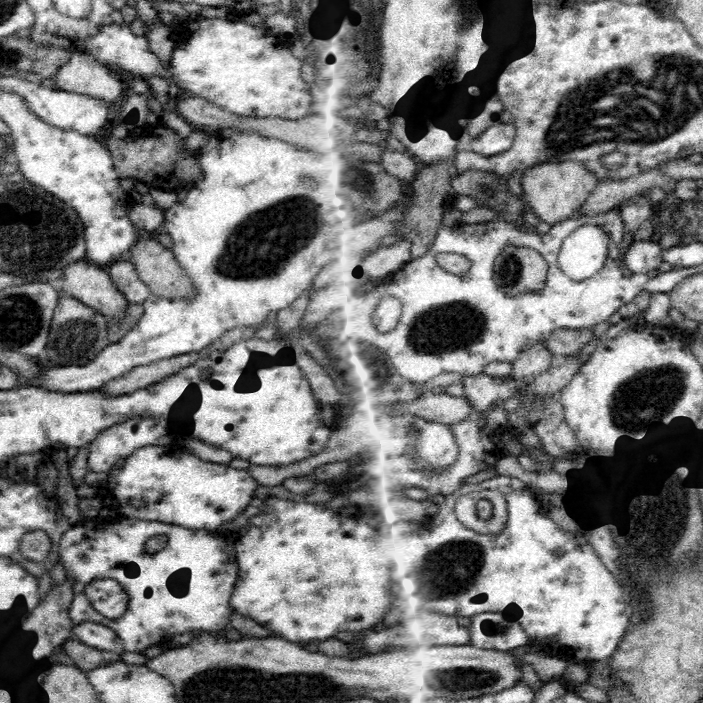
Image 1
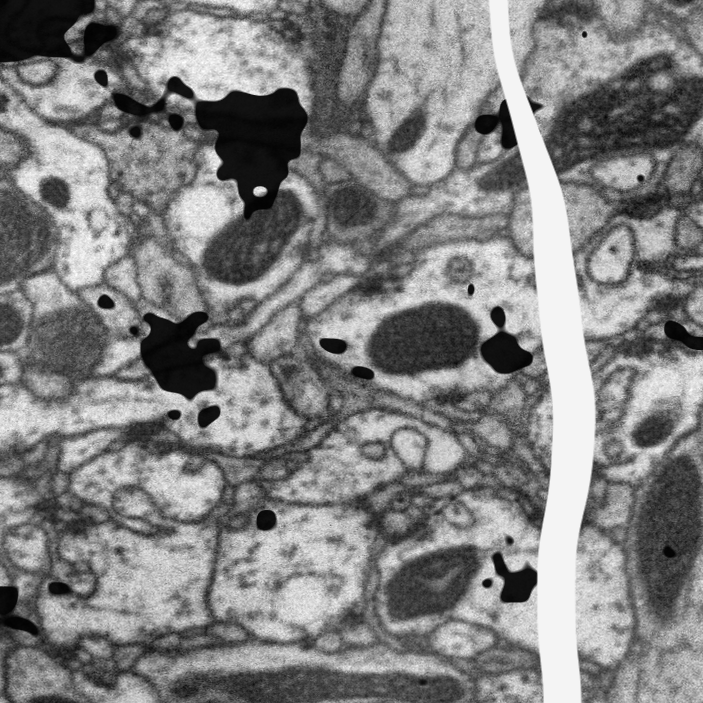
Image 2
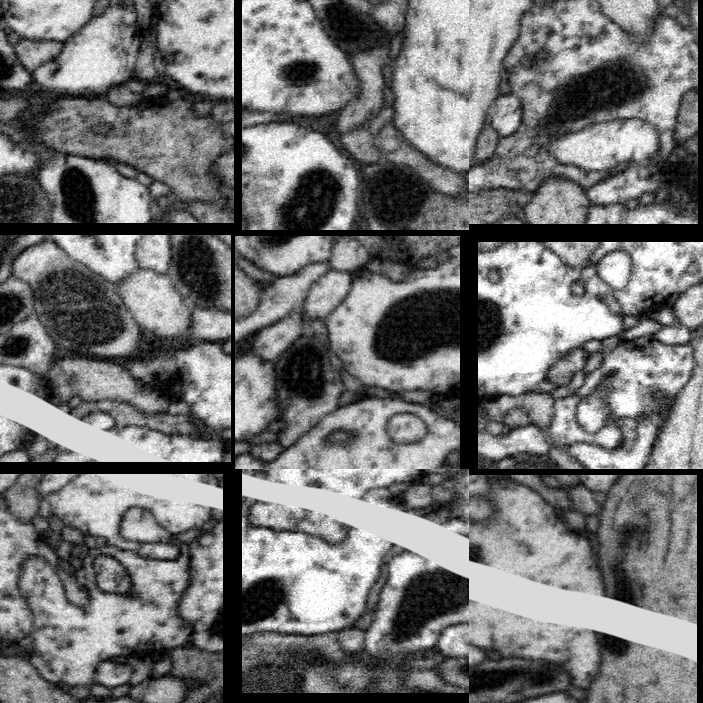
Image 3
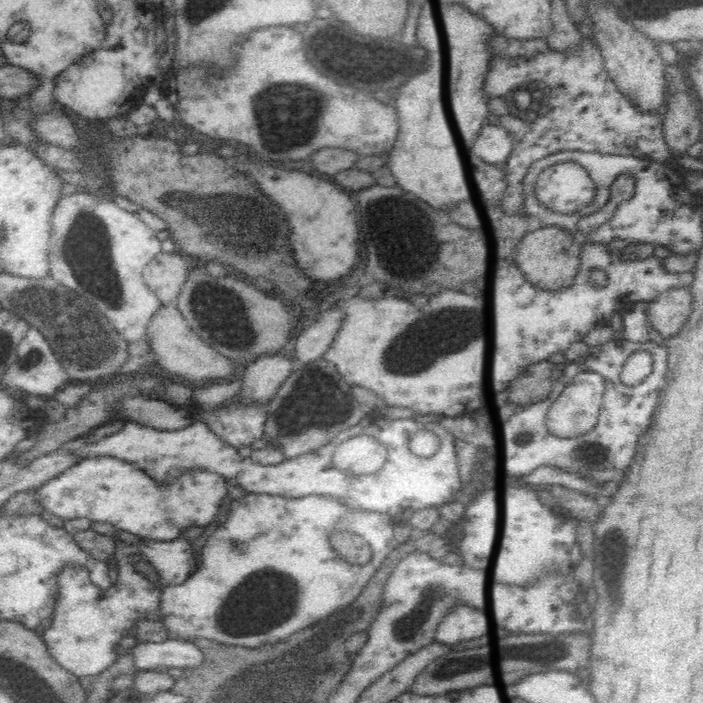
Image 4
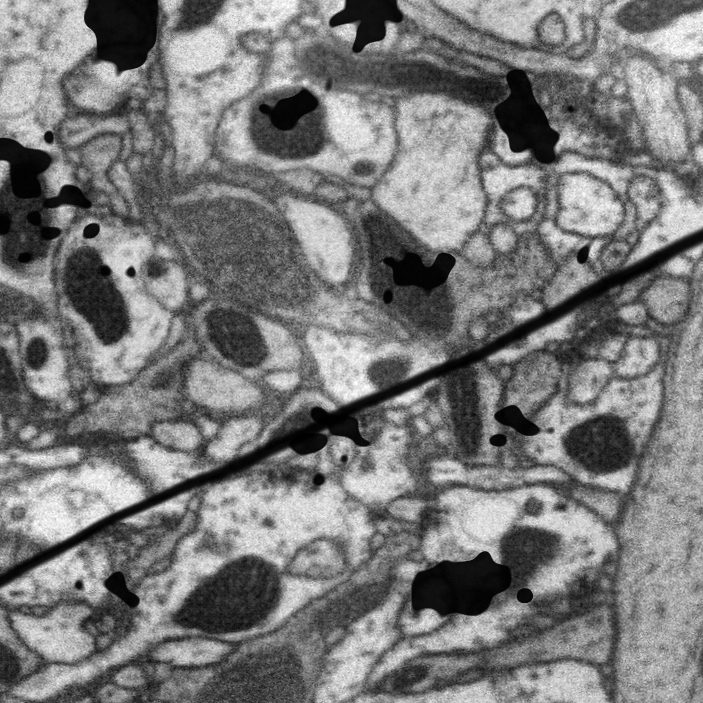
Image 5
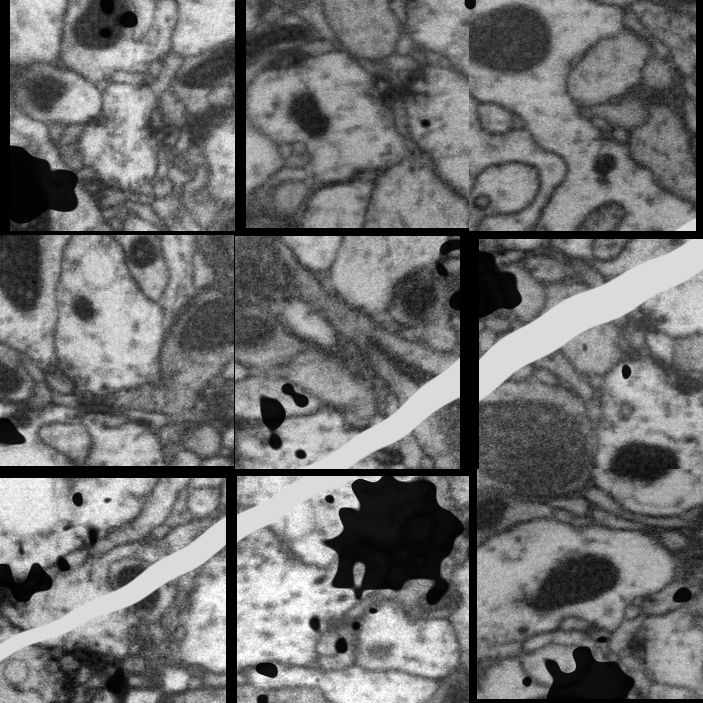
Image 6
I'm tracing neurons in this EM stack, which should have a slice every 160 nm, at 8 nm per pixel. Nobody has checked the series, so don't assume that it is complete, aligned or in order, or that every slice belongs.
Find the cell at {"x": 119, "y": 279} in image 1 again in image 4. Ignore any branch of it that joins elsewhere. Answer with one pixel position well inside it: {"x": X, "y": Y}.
{"x": 166, "y": 274}

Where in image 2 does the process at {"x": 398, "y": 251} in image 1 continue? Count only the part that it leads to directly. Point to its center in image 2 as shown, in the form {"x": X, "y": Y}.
{"x": 316, "y": 299}

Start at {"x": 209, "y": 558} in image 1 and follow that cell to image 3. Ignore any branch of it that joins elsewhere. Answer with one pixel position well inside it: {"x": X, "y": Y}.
{"x": 70, "y": 643}

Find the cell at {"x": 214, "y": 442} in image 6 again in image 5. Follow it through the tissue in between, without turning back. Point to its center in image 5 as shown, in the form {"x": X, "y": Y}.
{"x": 185, "y": 436}

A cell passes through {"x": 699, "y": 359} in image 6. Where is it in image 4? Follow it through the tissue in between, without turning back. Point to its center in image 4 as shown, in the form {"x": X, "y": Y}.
{"x": 669, "y": 313}

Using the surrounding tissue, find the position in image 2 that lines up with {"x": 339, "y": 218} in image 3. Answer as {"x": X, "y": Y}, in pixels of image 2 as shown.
{"x": 297, "y": 247}

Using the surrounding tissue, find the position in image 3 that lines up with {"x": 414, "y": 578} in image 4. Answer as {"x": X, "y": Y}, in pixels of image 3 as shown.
{"x": 403, "y": 583}

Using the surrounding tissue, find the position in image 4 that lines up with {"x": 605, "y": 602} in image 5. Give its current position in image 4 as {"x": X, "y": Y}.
{"x": 594, "y": 609}

